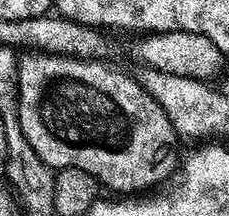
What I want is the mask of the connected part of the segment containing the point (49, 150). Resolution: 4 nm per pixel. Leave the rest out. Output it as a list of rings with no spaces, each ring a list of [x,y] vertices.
[[[23,53],[18,60],[18,119],[22,134],[28,144],[32,144],[32,152],[51,170],[83,170],[122,196],[161,187],[167,181],[165,178],[170,173],[171,177],[180,166],[180,139],[162,105],[143,88],[137,77],[129,78],[124,71],[105,66],[102,60]]]

